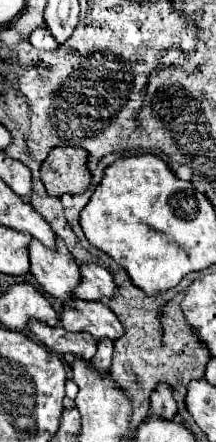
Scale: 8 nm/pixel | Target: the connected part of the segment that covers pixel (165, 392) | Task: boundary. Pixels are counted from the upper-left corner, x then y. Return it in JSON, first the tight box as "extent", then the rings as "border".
{"extent":[150,384,176,420],"border":[[[158,384],[158,388],[150,396],[150,412],[156,418],[172,420],[176,414],[176,400],[172,398],[172,390],[168,384]]]}

